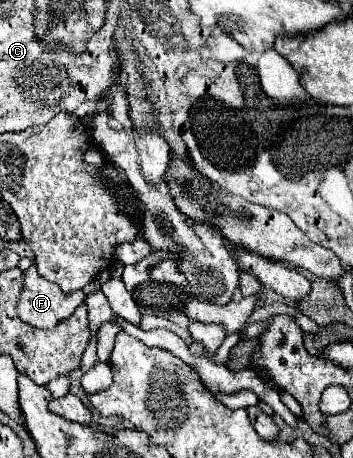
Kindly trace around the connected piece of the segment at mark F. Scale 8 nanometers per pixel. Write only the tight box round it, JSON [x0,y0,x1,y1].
[17,266,85,330]

